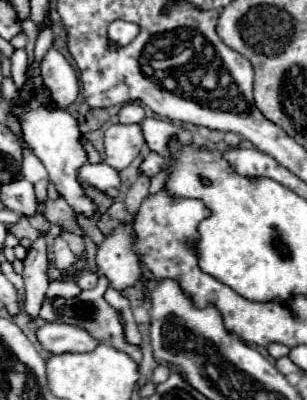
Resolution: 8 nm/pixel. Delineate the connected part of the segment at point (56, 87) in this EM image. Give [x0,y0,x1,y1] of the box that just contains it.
[40,47,78,109]

